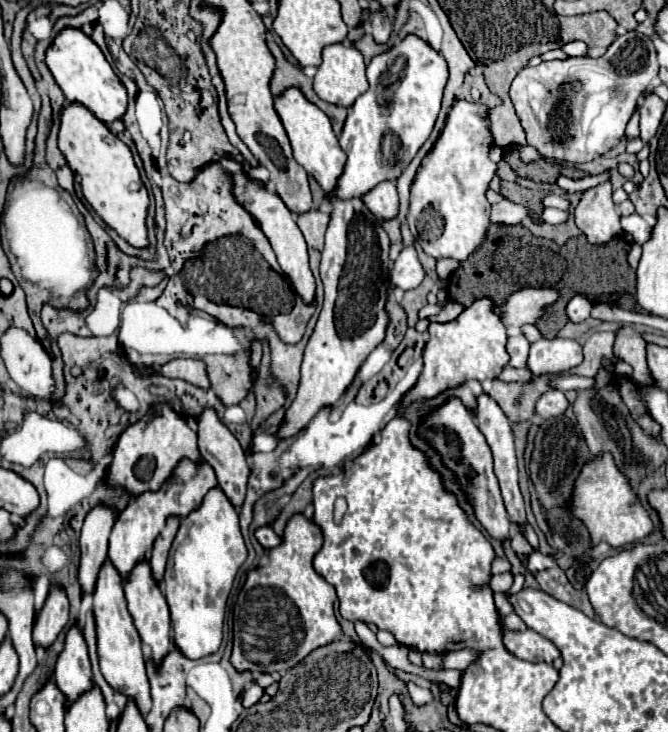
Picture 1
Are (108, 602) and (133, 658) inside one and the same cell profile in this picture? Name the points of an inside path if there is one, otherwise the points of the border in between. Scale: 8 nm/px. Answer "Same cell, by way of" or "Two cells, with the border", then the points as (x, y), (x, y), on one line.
Same cell, by way of (116, 632)

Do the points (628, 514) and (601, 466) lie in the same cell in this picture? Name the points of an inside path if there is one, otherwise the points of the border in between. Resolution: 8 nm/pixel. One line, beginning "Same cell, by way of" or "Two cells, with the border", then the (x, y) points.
Same cell, by way of (615, 488)

